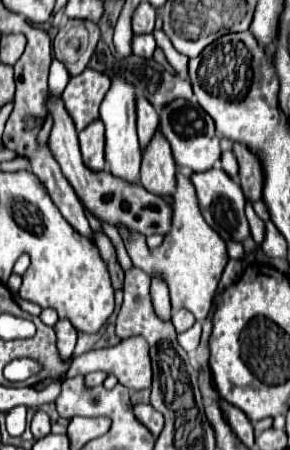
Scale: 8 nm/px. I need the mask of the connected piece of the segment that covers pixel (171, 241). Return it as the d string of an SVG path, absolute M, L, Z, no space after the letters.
M177 170L175 176L175 192L173 192L173 204L171 204L171 228L163 236L163 242L157 250L149 250L145 246L145 238L141 234L129 234L125 238L125 248L135 264L135 268L151 274L151 276L161 276L165 284L169 286L169 296L171 296L171 306L175 310L187 308L193 312L197 320L205 320L211 302L217 290L217 284L221 280L223 268L227 264L227 248L225 242L215 234L215 230L205 222L199 202L195 196L195 188L191 184L191 178L181 174Z

